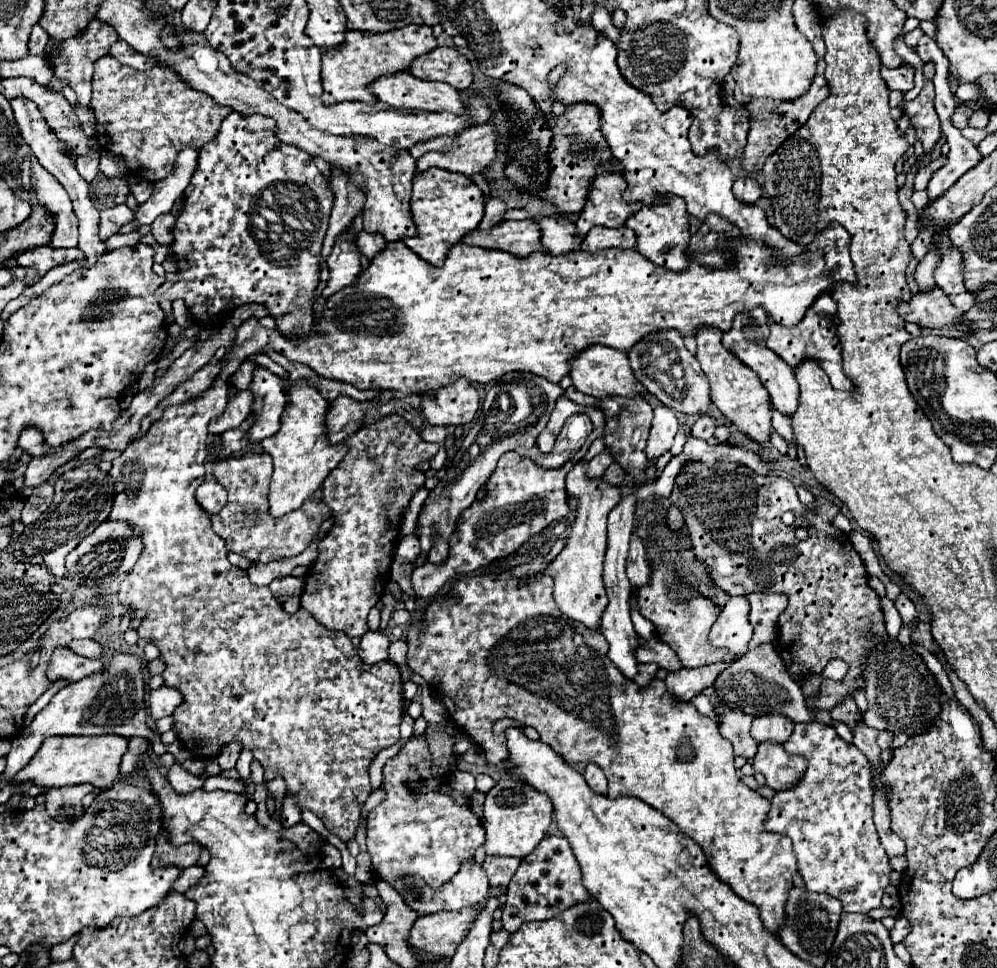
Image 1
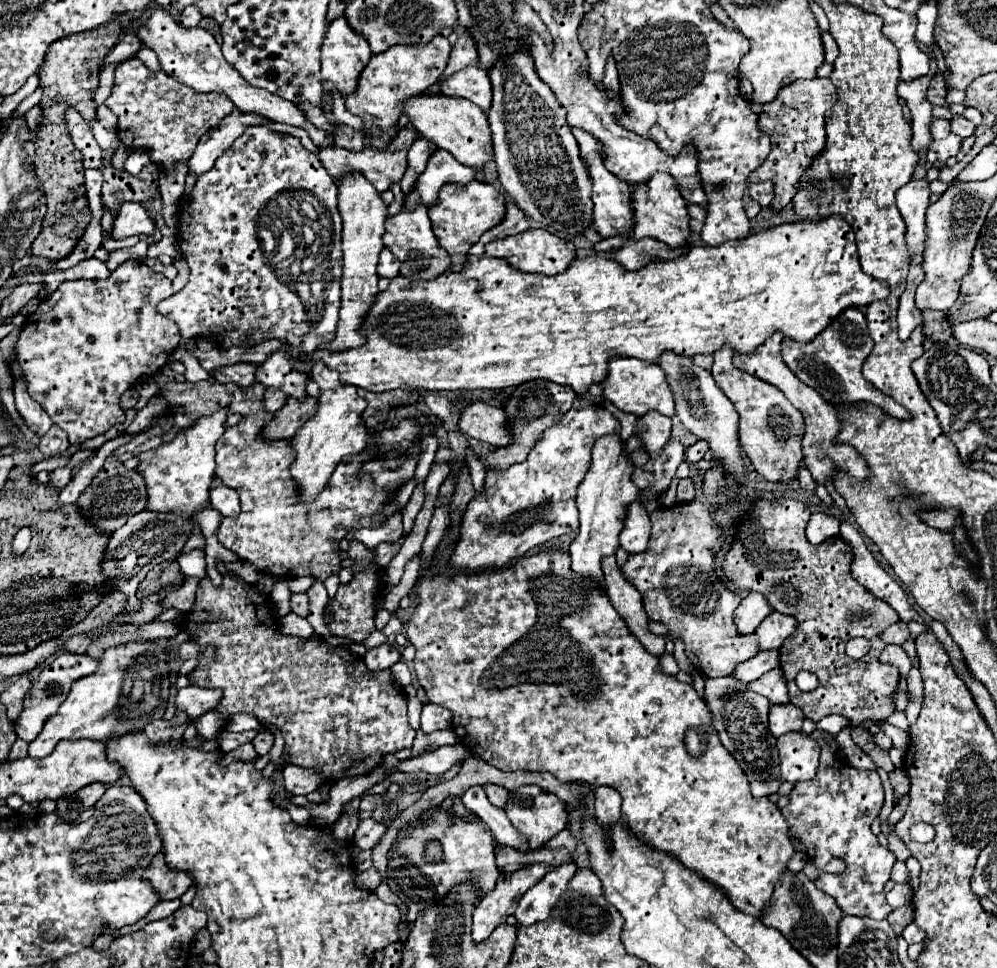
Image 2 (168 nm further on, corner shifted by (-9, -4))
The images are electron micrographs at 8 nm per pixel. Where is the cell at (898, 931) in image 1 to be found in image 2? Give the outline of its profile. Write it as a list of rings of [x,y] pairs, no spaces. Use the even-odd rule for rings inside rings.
[[[908,924],[908,926],[904,928],[902,936],[904,936],[904,940],[906,940],[908,944],[916,944],[916,942],[922,942],[922,940],[926,938],[926,934],[924,934],[916,924]]]

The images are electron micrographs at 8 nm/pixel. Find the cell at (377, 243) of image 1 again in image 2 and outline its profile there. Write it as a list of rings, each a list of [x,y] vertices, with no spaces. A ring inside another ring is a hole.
[[[382,250],[380,254],[380,264],[378,264],[378,274],[384,276],[384,278],[394,278],[398,276],[398,270],[400,270],[400,262],[394,258],[394,254],[390,250]]]

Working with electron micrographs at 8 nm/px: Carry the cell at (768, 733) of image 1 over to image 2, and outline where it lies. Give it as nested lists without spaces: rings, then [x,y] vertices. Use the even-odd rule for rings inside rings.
[[[792,702],[788,704],[774,704],[770,708],[770,732],[774,734],[774,738],[786,734],[786,732],[798,732],[802,728],[802,710],[798,706],[794,706]]]

